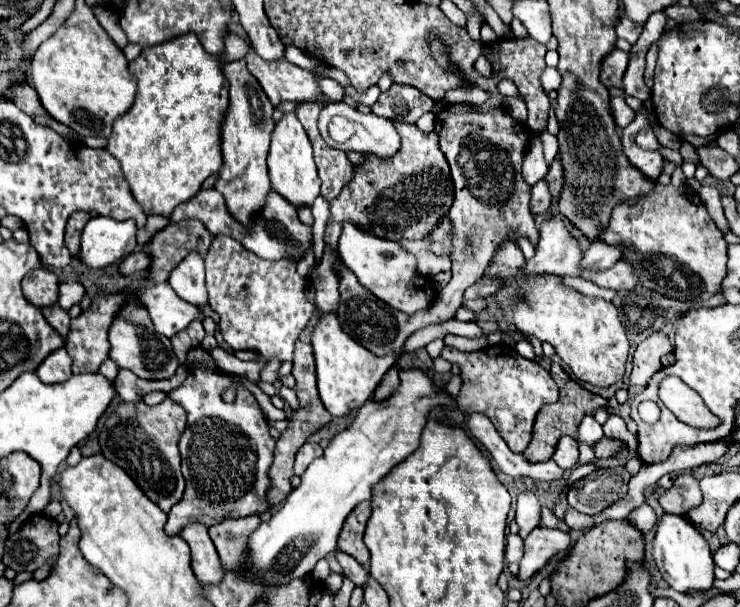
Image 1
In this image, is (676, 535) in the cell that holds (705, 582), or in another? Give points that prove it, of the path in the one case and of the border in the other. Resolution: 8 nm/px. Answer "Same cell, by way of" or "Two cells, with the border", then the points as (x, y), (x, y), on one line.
Same cell, by way of (687, 557)

